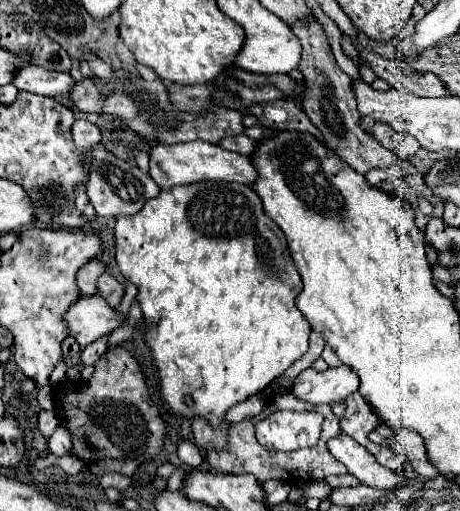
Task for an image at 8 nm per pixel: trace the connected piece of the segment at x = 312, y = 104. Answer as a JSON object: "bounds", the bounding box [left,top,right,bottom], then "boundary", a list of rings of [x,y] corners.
{"bounds":[293,17,399,175],"boundary":[[[309,17],[309,19],[297,19],[297,25],[293,25],[293,33],[299,37],[303,45],[303,59],[299,65],[299,71],[305,77],[305,99],[303,99],[303,111],[307,117],[321,129],[323,137],[327,139],[327,145],[339,153],[357,173],[365,175],[367,171],[375,167],[387,167],[387,163],[397,163],[399,157],[385,149],[381,143],[377,143],[369,133],[365,133],[359,127],[359,111],[357,111],[357,101],[355,101],[355,91],[353,91],[353,81],[349,75],[345,75],[331,51],[331,45],[327,41],[323,25]]]}

